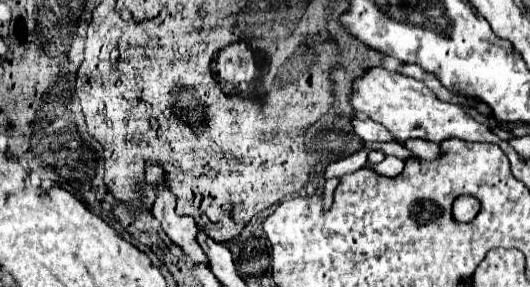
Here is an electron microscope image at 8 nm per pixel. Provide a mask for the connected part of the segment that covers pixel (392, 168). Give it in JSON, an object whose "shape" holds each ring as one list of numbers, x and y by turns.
{"shape":[[386,155,382,163,378,163,378,165,368,165,368,167,370,167,370,169,374,169,376,173,380,173,380,175,394,177,394,175,398,175,398,173,402,171,402,167,404,167,404,161,402,161,402,159,398,159,398,157]]}

